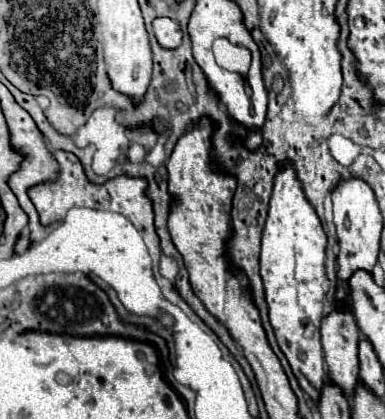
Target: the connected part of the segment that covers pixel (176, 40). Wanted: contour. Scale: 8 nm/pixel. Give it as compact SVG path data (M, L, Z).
M159 16L153 20L153 32L163 48L177 48L181 44L181 28L167 16Z

